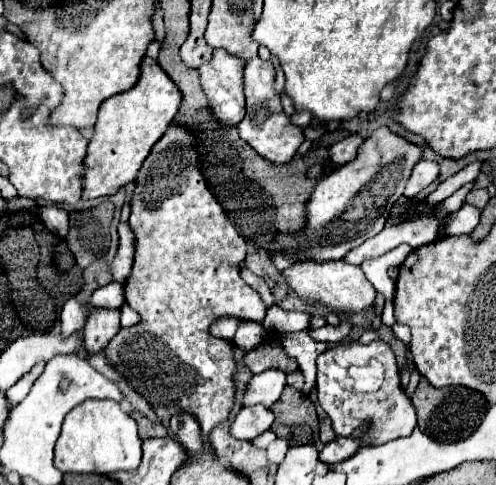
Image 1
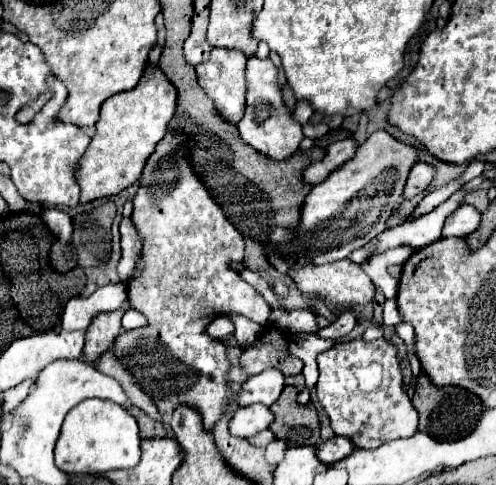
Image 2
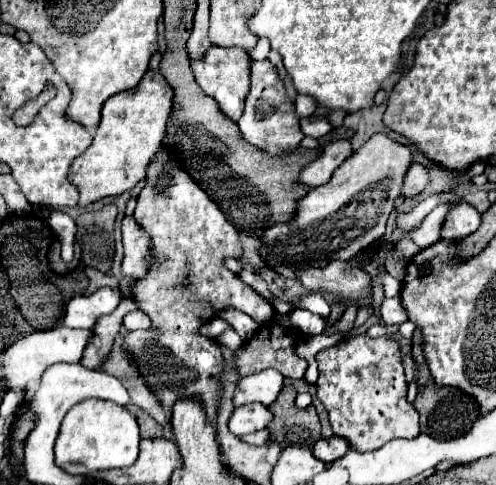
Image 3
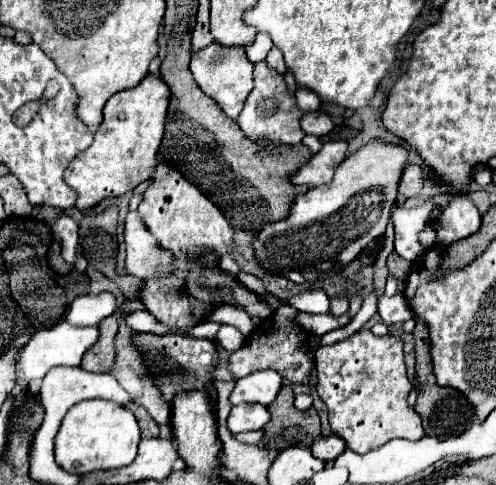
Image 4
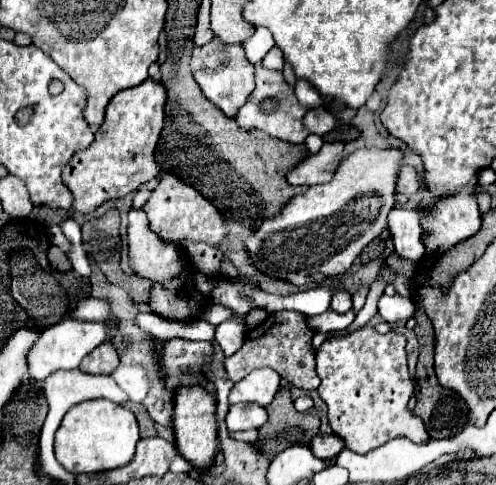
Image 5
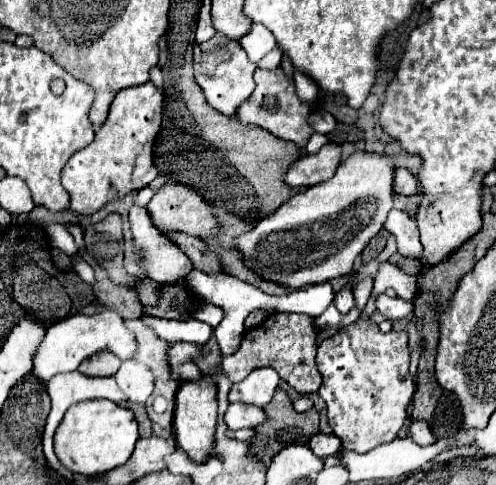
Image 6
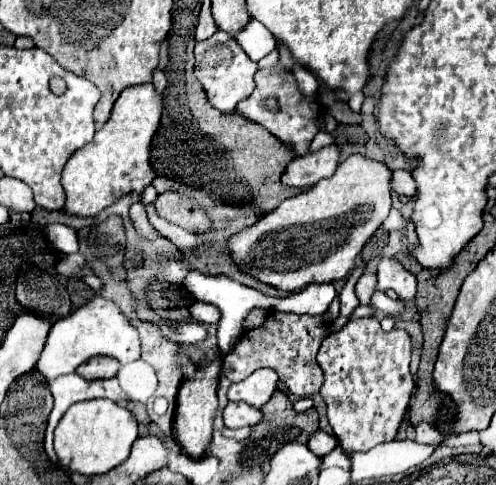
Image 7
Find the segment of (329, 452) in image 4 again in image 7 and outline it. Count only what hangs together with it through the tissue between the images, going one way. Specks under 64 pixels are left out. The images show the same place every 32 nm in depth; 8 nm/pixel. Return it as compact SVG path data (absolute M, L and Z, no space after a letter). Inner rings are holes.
M322 430L314 432L308 440L308 448L316 454L316 456L324 456L324 452L332 452L332 448L338 446L338 440Z

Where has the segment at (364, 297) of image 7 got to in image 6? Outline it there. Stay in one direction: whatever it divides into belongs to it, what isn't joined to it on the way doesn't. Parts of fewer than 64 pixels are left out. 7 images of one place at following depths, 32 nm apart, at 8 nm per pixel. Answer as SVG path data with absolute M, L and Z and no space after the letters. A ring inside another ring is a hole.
M370 276L362 278L362 280L356 284L354 296L356 296L356 306L358 306L358 308L366 306L366 302L368 302L368 298L370 298L370 294L372 294L372 284L374 284L374 278L370 278Z

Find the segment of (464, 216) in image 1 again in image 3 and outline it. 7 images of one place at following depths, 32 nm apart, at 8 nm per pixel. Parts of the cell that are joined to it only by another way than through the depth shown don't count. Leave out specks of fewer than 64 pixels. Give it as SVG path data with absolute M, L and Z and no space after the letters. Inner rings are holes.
M456 200L444 218L440 240L462 240L468 234L476 232L478 226L480 226L480 212L466 200Z

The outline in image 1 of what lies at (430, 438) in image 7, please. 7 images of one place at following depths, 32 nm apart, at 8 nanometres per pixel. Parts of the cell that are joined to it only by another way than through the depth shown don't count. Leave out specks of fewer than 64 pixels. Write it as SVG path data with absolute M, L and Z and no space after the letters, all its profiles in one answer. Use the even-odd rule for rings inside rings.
M380 339L373 340L367 345L359 342L338 342L326 352L318 356L318 382L316 382L317 398L328 418L332 420L332 428L338 436L352 436L354 430L358 430L362 424L368 424L368 430L362 436L364 446L374 446L374 444L384 444L388 440L400 438L400 436L410 436L416 428L416 410L406 396L404 388L400 386L400 370L396 364L394 350L390 344Z

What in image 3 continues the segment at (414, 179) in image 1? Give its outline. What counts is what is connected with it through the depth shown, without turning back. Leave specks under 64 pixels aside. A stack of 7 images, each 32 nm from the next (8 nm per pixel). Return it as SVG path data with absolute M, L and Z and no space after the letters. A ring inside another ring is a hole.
M412 164L404 176L404 184L402 184L402 194L406 198L412 198L416 194L422 192L422 188L428 182L428 170L422 164Z

